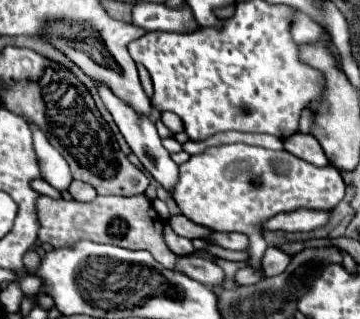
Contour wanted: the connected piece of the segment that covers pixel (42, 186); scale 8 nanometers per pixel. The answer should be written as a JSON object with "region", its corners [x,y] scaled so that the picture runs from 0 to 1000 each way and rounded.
{"region":[[[97,561],[97,574],[86,580],[97,586],[97,599],[108,599],[114,611],[136,611],[147,624],[169,624],[169,599],[158,599],[147,580],[136,580],[125,561]]]}

